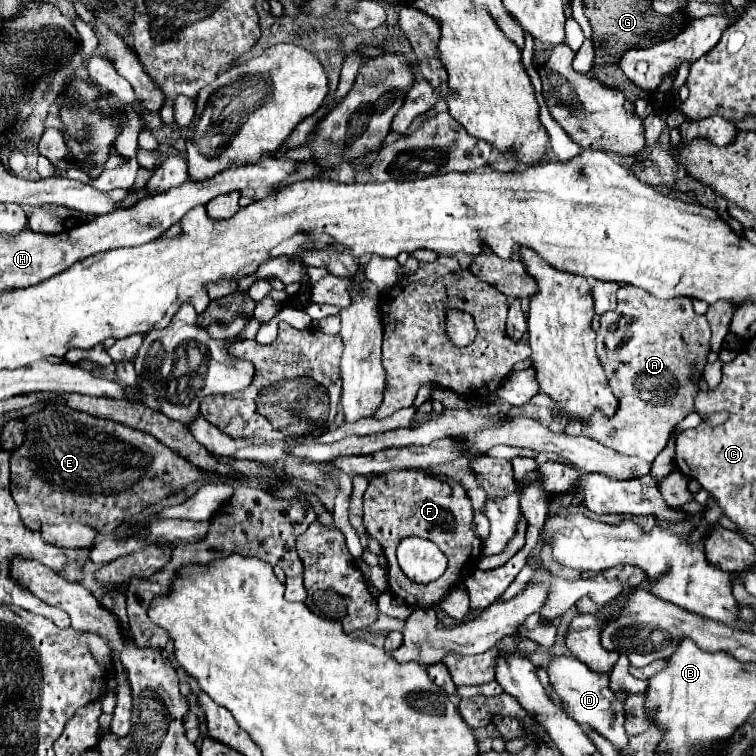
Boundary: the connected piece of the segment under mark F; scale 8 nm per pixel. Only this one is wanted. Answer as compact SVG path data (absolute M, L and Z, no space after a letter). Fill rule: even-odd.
M388 471L372 477L364 493L364 527L368 535L380 543L384 557L388 559L388 583L392 595L406 601L410 607L422 607L422 597L430 597L430 591L446 591L450 583L464 577L476 563L474 549L482 549L482 541L474 533L472 517L474 511L468 491L458 483L446 485L422 471ZM404 537L430 539L448 557L448 569L438 581L418 585L406 577L398 577L396 547Z

